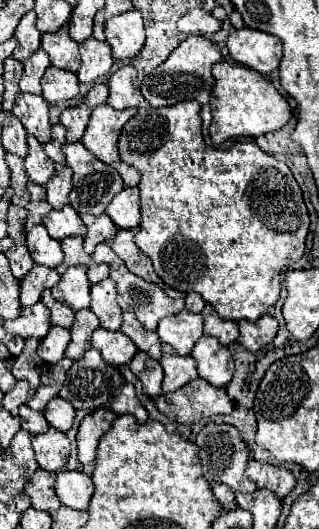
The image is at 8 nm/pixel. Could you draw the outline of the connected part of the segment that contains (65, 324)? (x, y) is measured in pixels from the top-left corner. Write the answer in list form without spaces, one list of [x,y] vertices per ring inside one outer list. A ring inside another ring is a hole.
[[[48,288],[42,294],[42,302],[50,308],[50,312],[52,312],[52,324],[54,326],[62,326],[62,328],[70,328],[72,326],[72,322],[74,322],[74,310],[70,310],[68,306],[56,302],[52,298],[52,294],[50,294]]]

